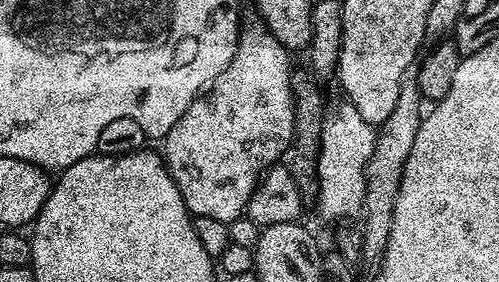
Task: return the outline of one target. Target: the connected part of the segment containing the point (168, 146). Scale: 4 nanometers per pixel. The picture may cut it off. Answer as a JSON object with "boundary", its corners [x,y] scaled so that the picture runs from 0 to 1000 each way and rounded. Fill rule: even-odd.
{"boundary":[[[521,60],[493,78],[475,138],[475,184],[447,252],[343,443],[327,496],[327,560],[343,628],[389,770],[431,770],[431,784],[473,794],[475,773],[493,759],[499,702],[513,677],[519,638],[579,532],[591,457],[591,358],[587,355],[589,241],[579,241],[581,184],[535,103]]]}

